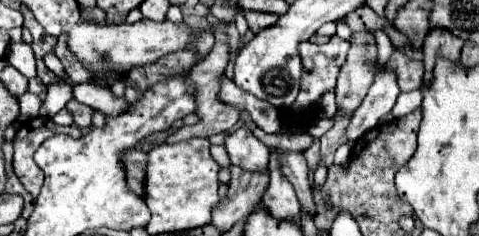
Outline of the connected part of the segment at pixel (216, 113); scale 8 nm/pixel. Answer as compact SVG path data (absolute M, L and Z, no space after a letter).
M214 43L212 51L206 55L206 59L198 65L194 65L194 69L190 71L190 75L186 77L186 83L190 87L194 87L194 99L196 99L196 115L198 115L198 123L196 125L184 125L180 127L178 131L174 131L172 135L166 137L166 143L180 143L180 141L188 141L188 139L194 139L194 137L212 137L216 133L222 133L222 131L230 131L234 127L234 123L238 121L240 113L238 111L230 111L230 107L226 107L224 103L218 101L218 89L220 89L220 83L218 83L218 75L222 75L222 71L226 71L226 63L228 63L228 45L226 43Z

